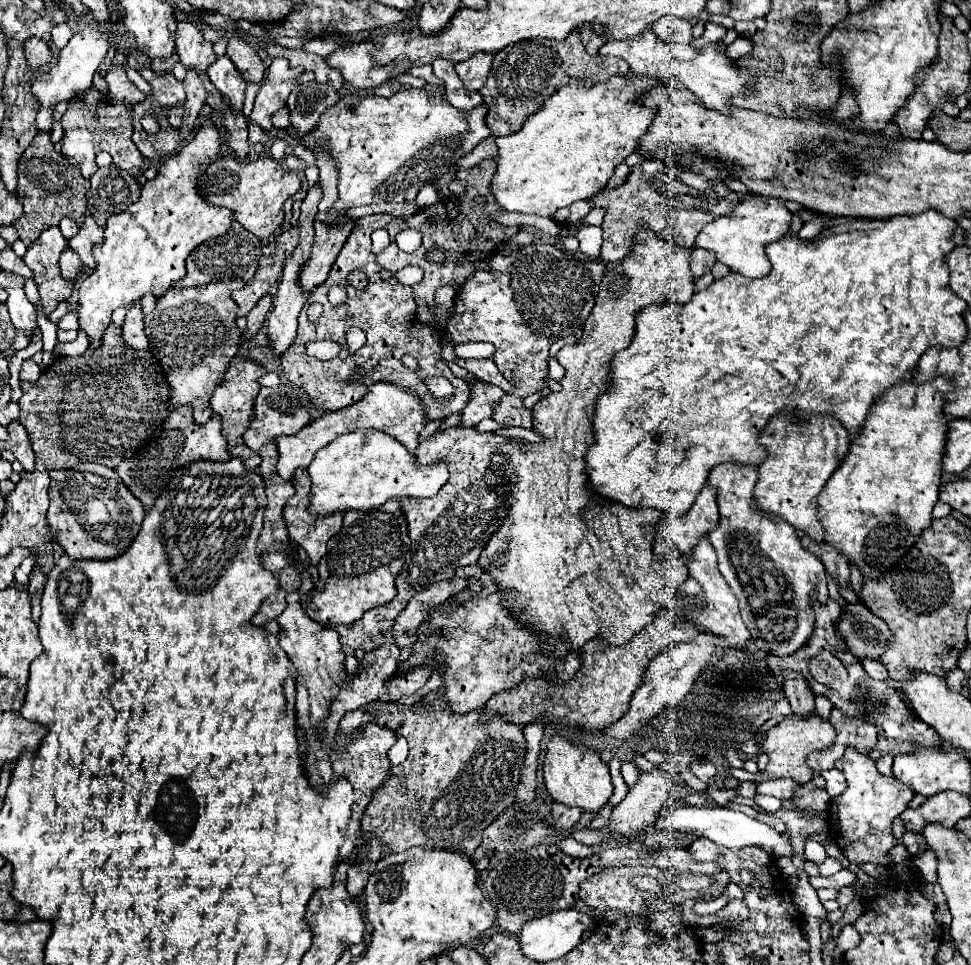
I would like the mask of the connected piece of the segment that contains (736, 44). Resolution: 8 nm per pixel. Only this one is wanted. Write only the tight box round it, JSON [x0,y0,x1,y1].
[726,36,752,60]

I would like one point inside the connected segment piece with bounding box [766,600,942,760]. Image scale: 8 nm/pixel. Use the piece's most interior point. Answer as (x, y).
(831, 670)

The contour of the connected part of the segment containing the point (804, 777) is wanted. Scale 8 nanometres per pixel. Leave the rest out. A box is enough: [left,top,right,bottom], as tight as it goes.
[730,712,836,784]

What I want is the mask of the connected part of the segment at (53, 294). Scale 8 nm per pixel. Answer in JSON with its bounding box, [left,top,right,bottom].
[24,226,74,314]

